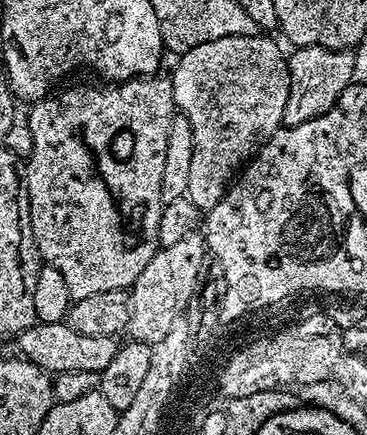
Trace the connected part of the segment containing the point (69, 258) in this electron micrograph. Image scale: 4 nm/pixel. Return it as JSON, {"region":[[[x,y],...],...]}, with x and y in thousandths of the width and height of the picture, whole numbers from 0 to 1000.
{"region":[[[436,175],[373,177],[308,193],[302,200],[283,200],[294,205],[185,205],[177,214],[134,218],[79,248],[87,253],[71,269],[71,285],[82,292],[87,313],[87,359],[71,370],[74,515],[82,520],[84,543],[87,536],[98,543],[98,572],[120,589],[117,607],[153,618],[158,632],[180,641],[180,669],[191,669],[199,694],[267,678],[270,671],[357,667],[376,632],[387,632],[387,614],[398,614],[398,605],[409,605],[409,595],[425,584],[425,533],[441,478],[441,382],[452,375],[452,310],[463,301],[463,283],[474,267],[469,189],[455,175]]]}

